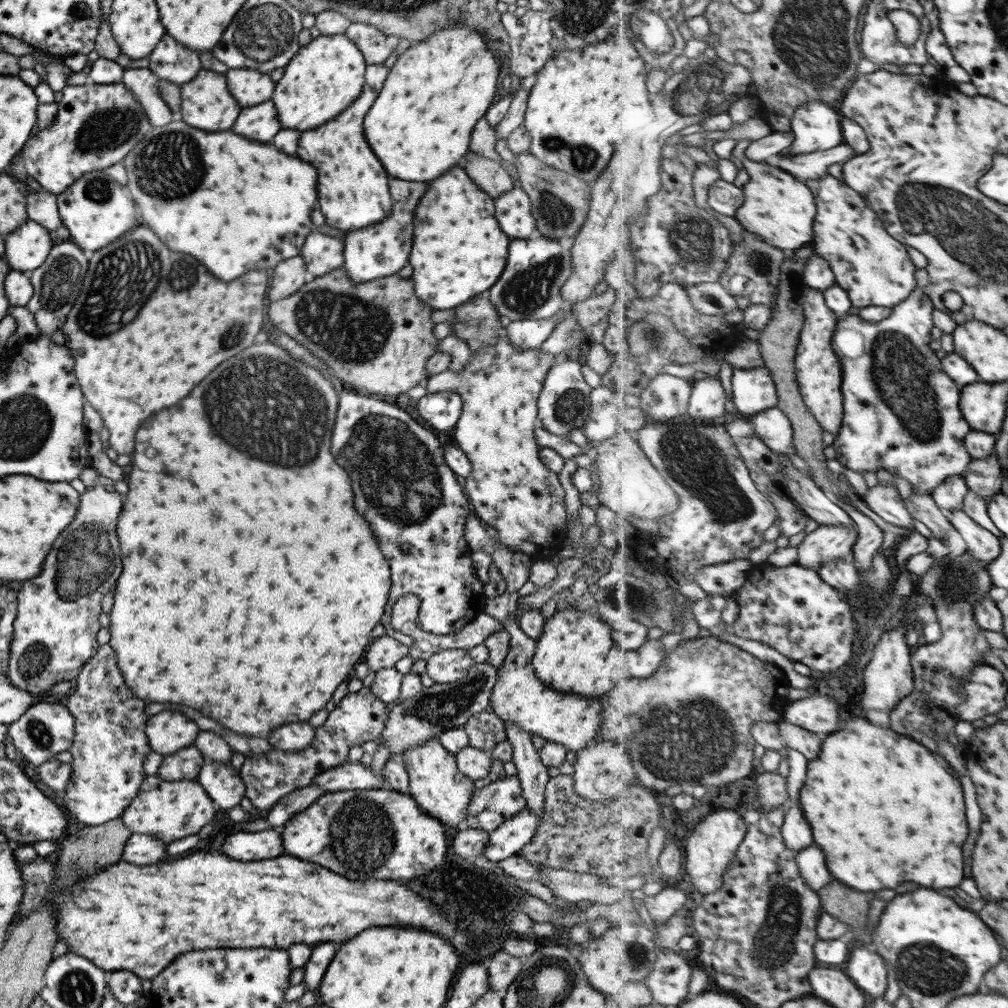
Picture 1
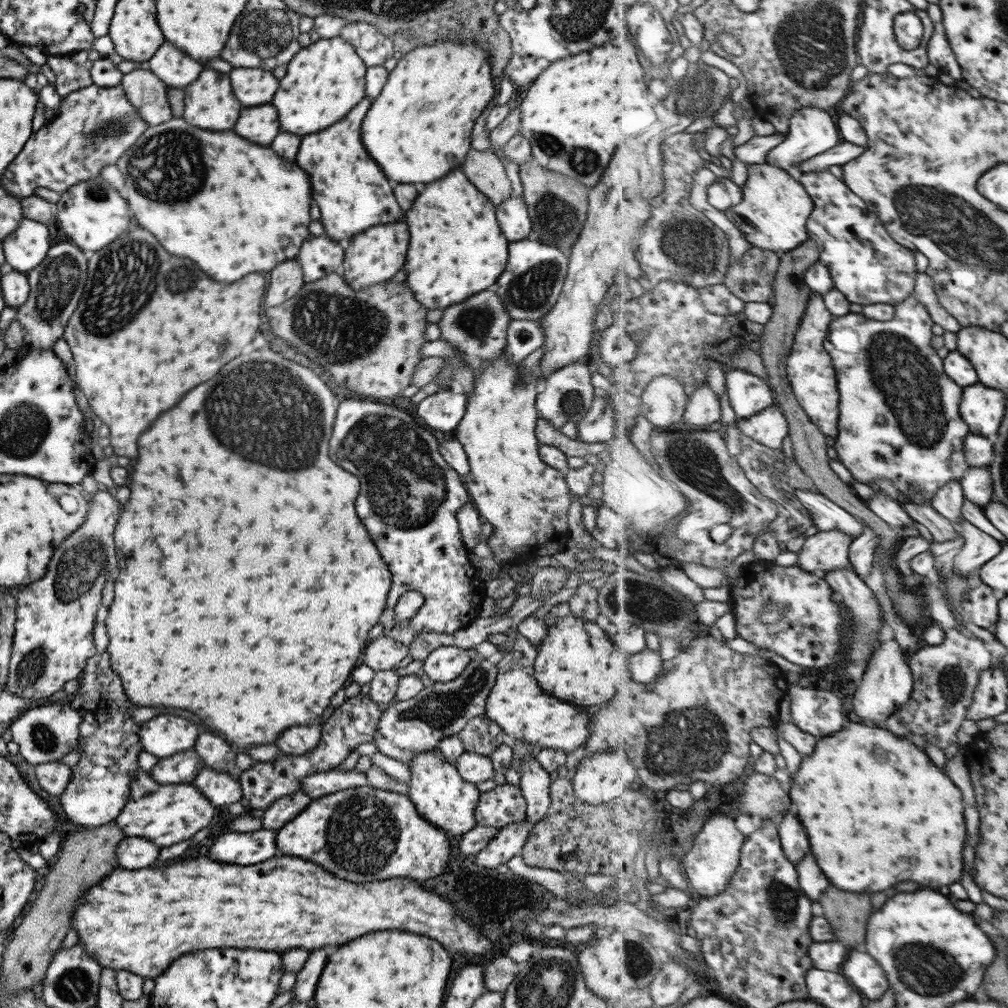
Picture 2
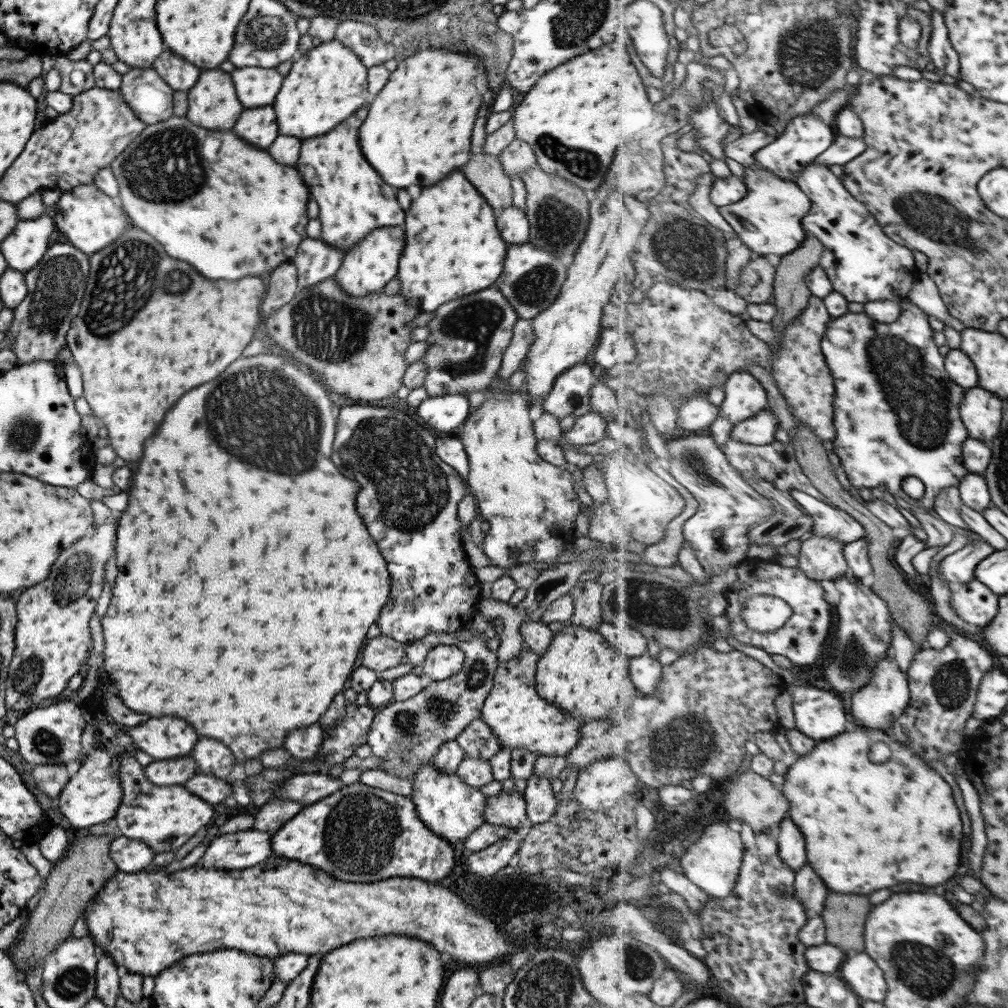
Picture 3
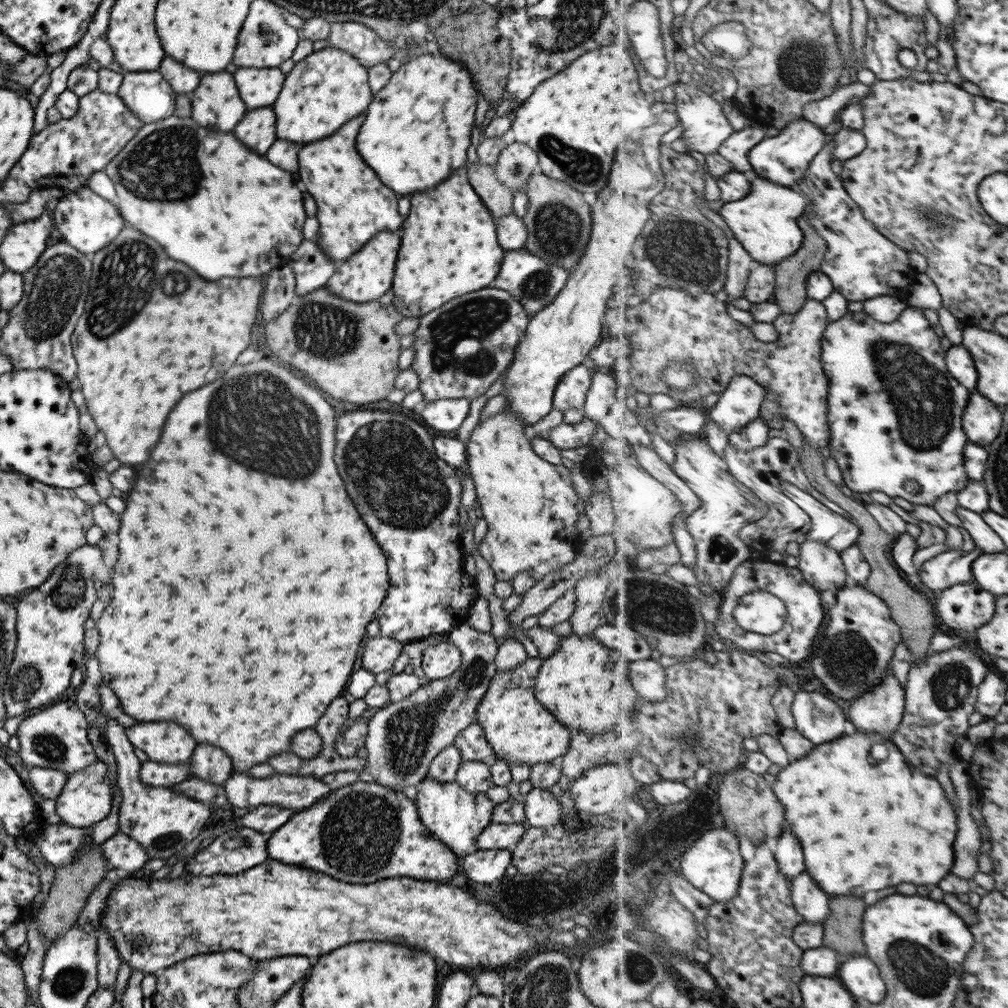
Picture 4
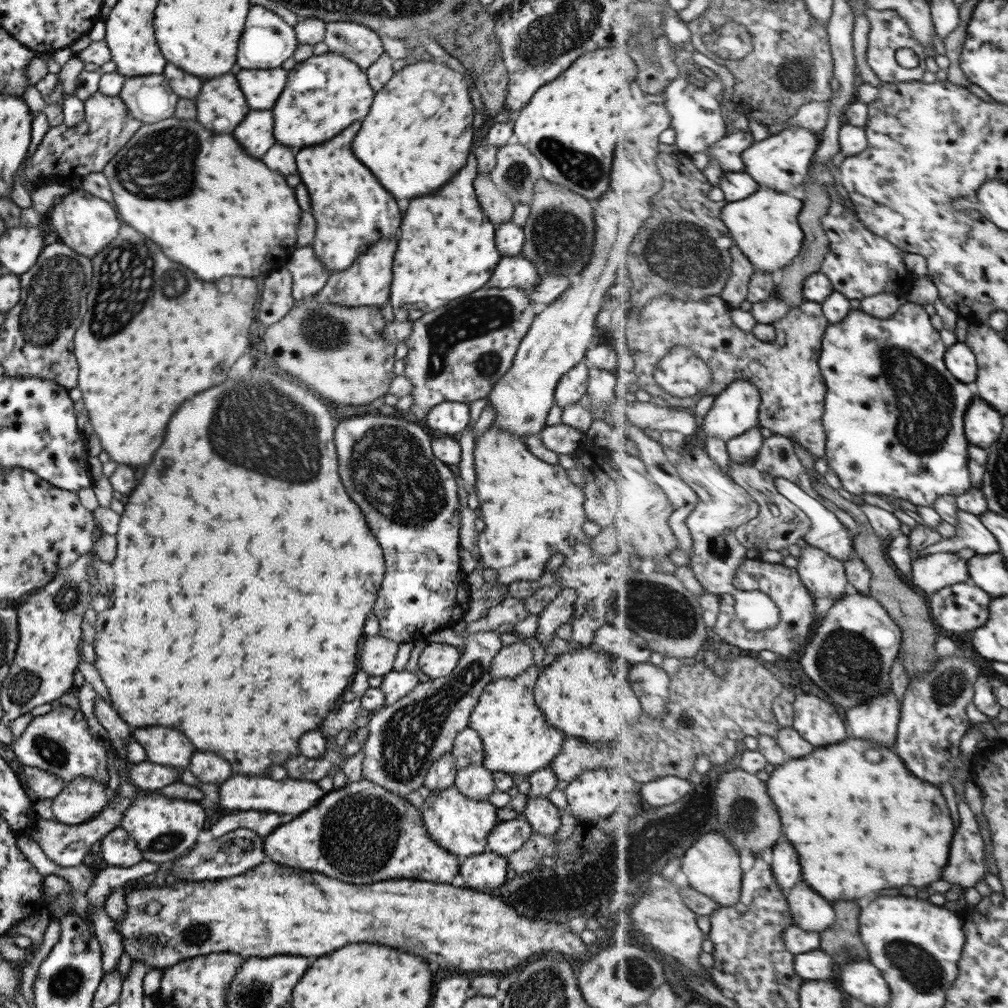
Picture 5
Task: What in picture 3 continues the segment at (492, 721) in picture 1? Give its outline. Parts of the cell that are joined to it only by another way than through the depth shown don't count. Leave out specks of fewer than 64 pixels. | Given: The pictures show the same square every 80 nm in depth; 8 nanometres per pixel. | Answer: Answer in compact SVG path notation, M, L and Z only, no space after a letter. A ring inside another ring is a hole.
M480 718L472 720L454 739L465 757L488 760L499 750L497 736L493 736L491 728Z

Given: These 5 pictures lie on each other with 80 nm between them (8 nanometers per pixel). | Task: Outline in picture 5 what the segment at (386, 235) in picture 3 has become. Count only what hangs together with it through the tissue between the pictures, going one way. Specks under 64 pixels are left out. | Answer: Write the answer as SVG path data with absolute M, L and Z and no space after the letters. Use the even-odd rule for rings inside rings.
M395 238L376 240L361 256L344 271L337 271L328 275L323 288L311 296L312 300L320 303L333 303L348 307L377 307L388 300L390 282L392 279L391 262L395 254Z

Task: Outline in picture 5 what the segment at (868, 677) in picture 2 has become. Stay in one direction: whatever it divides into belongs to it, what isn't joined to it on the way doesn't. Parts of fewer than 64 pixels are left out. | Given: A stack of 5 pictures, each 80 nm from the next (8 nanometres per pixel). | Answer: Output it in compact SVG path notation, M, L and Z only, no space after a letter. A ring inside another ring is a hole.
M887 692L885 696L847 710L846 722L851 737L873 740L879 748L895 749L901 715L902 704L895 692Z

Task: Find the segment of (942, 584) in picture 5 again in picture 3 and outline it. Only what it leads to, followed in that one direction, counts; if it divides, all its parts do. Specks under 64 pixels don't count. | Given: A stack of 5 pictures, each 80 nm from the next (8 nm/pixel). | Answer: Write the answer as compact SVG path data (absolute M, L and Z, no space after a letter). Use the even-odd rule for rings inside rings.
M970 531L971 538L967 540L967 544L953 554L947 555L939 564L940 572L947 584L951 587L956 587L960 584L967 584L976 578L976 568L987 558L991 553L995 552L996 548L990 545L988 540L985 540L975 531Z

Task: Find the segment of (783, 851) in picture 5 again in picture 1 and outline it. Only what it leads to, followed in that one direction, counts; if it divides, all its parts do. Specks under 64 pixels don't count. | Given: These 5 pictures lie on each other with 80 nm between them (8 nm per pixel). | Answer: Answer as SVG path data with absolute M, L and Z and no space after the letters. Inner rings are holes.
M800 805L789 810L782 833L788 847L797 853L813 844L813 830Z

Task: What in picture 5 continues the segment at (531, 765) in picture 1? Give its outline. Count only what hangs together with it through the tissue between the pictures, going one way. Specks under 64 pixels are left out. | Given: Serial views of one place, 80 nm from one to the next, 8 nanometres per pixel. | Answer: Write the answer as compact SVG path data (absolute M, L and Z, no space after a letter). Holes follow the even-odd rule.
M527 798L525 804L525 820L533 832L539 835L552 835L560 825L559 811L545 798Z

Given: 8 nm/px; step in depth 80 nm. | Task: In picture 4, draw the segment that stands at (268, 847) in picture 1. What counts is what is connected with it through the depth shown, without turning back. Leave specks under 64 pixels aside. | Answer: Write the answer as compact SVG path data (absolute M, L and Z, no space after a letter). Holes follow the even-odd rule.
M237 827L228 830L226 833L214 836L213 841L203 848L189 864L187 864L187 872L189 874L201 874L201 876L213 876L213 874L237 874L237 872L243 872L259 862L263 862L267 858L267 852L265 852L265 842L269 838L270 833L263 833L251 830L247 827ZM225 844L227 850L225 850ZM233 846L233 848L231 848Z

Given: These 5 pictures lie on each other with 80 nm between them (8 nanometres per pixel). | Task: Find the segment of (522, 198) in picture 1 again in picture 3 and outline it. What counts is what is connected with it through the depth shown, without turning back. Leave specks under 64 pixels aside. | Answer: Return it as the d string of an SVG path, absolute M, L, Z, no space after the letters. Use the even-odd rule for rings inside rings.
M507 205L497 213L495 224L507 246L519 246L528 240L529 223L525 220L524 212L517 210L513 205Z

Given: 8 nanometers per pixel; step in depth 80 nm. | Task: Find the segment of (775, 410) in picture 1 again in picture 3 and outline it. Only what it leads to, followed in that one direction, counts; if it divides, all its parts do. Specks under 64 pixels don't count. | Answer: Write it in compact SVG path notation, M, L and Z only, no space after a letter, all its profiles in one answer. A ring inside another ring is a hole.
M767 408L752 419L744 420L733 426L731 434L737 440L756 445L773 445L779 430L779 418Z

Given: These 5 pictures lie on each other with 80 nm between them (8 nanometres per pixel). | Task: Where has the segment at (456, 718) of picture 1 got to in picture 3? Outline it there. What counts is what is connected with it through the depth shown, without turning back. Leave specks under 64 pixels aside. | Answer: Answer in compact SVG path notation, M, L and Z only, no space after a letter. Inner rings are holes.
M464 632L464 634L456 634L456 639L458 640L458 642L456 642L456 647L459 648L459 650L462 650L464 654L463 665L461 666L461 669L459 669L459 672L457 672L457 674L449 677L449 679L446 680L432 681L429 686L425 686L417 695L409 698L408 700L403 700L402 702L392 701L388 705L375 709L375 716L373 717L372 723L369 726L369 732L367 732L366 744L371 748L371 755L376 756L380 760L380 762L378 762L377 769L384 770L385 772L387 772L387 774L392 774L393 776L399 778L412 780L414 772L421 765L431 762L433 756L435 756L436 752L441 747L441 744L445 744L445 742L451 742L451 740L454 740L463 731L463 728L465 728L465 726L469 724L469 722L479 718L481 706L483 705L483 702L487 697L487 693L489 693L489 690L492 686L493 676L496 666L498 665L498 660L495 656L496 653L489 651L489 649L486 648L486 638L483 636L483 634L476 633L476 636L472 636L472 634L466 634L466 632Z

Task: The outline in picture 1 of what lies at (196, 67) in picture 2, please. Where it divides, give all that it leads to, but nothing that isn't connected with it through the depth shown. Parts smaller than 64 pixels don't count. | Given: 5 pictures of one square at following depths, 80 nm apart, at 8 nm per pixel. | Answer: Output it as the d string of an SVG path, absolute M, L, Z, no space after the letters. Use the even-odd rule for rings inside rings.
M164 34L149 53L147 58L149 63L146 68L151 75L180 85L191 80L201 69L197 56L199 54L195 51L190 51L186 46L177 44L173 38Z

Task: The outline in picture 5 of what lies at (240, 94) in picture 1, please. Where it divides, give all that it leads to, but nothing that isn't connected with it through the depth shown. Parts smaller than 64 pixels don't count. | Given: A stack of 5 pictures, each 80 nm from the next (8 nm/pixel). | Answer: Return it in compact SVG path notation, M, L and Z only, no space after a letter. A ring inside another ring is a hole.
M280 66L272 69L239 70L235 76L251 110L271 108L285 86L285 72Z

